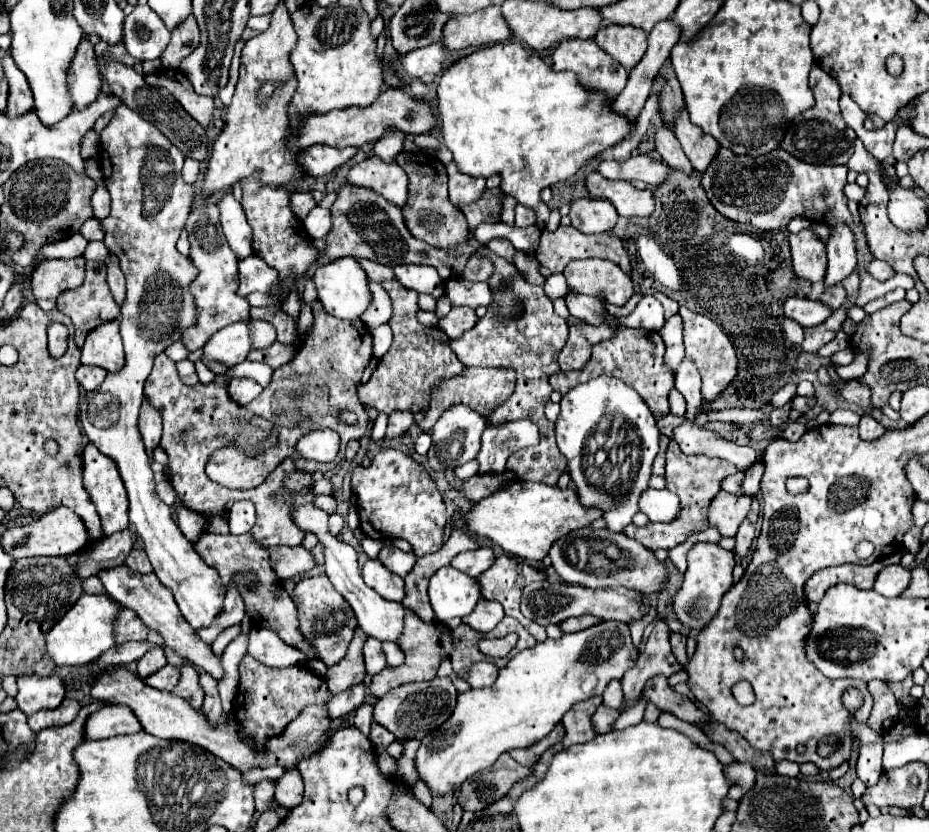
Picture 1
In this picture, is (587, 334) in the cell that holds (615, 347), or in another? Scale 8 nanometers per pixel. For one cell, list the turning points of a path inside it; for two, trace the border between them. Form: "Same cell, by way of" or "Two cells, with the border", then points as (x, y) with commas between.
Two cells, with the border (565, 372), (581, 370), (582, 366), (585, 366), (585, 363), (589, 360), (592, 346), (599, 341), (610, 339), (617, 332), (621, 323)

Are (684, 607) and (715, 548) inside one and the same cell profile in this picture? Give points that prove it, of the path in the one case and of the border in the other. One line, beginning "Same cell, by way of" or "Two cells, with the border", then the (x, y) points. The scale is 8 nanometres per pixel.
Same cell, by way of (684, 603), (706, 553)

